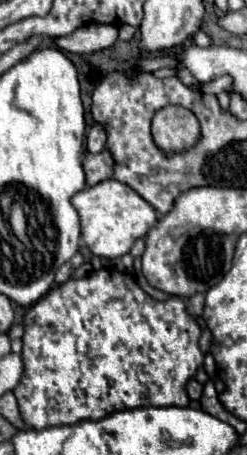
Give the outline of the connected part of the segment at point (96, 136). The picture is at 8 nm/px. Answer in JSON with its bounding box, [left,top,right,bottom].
[86,124,106,154]

